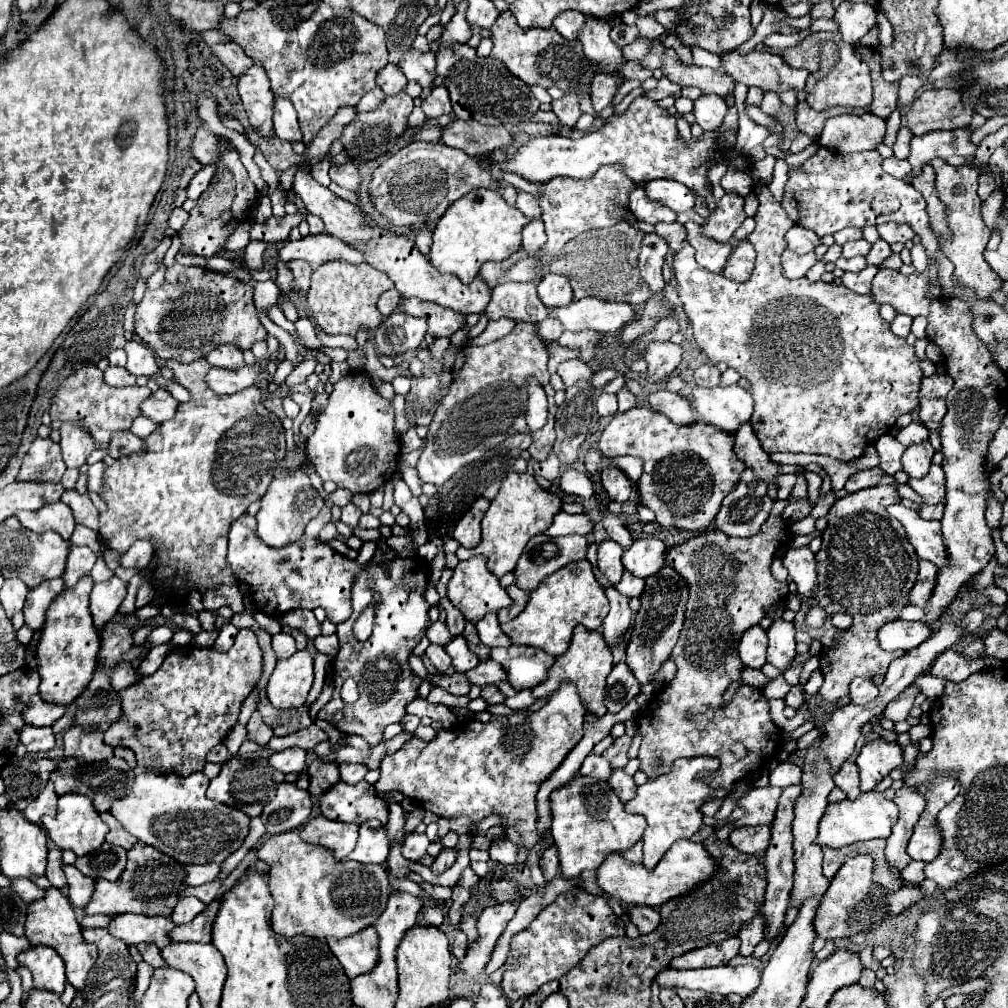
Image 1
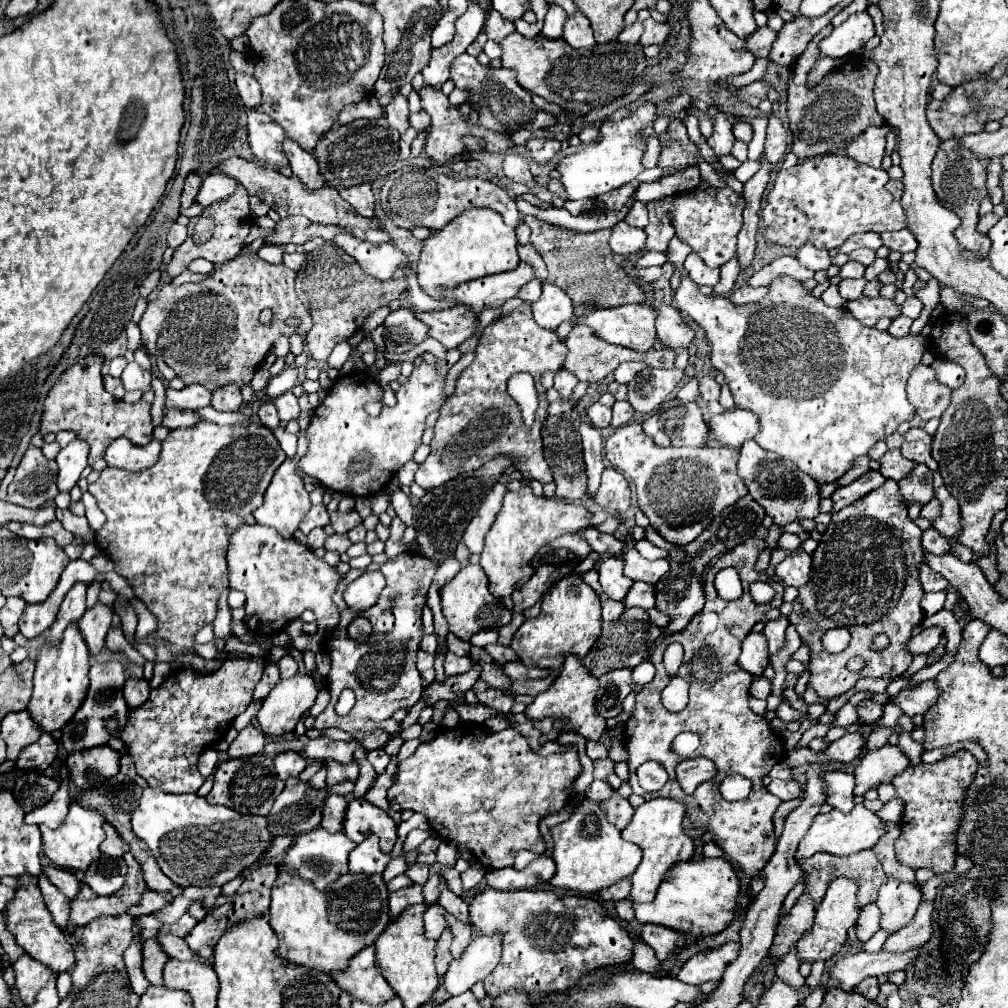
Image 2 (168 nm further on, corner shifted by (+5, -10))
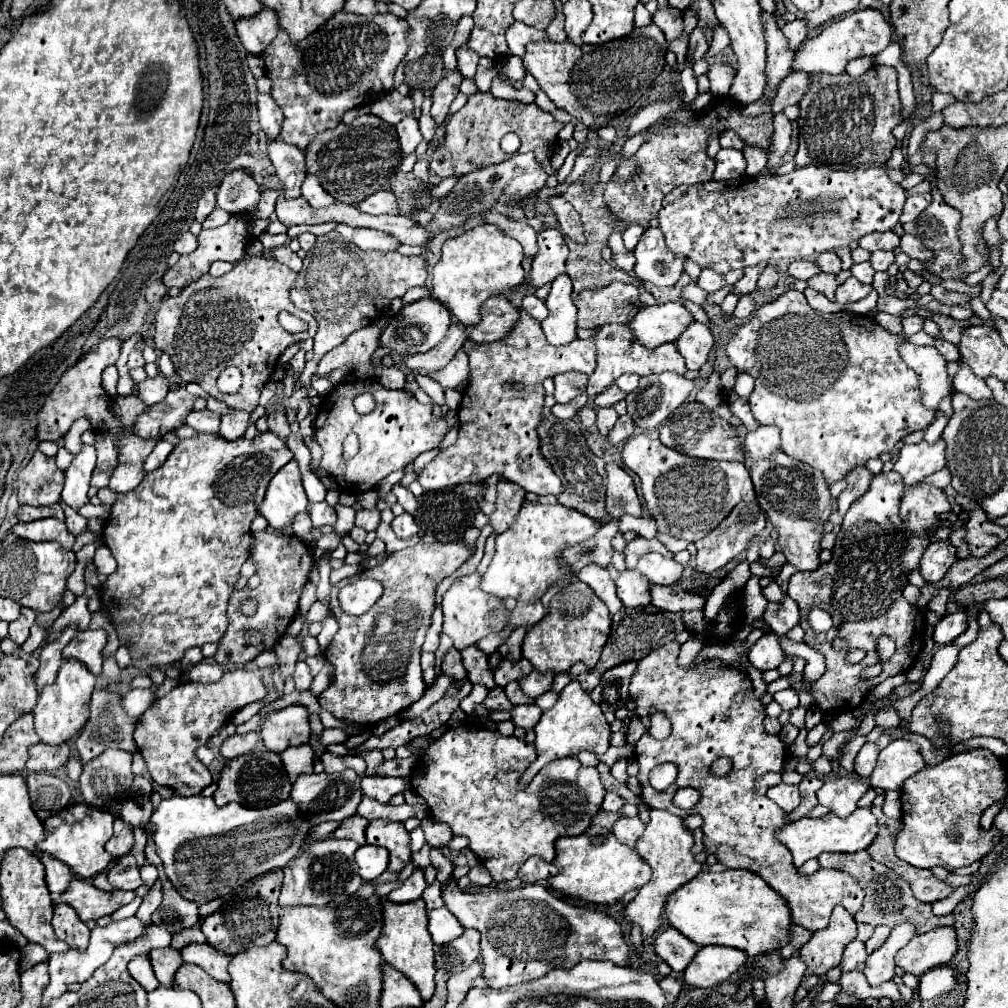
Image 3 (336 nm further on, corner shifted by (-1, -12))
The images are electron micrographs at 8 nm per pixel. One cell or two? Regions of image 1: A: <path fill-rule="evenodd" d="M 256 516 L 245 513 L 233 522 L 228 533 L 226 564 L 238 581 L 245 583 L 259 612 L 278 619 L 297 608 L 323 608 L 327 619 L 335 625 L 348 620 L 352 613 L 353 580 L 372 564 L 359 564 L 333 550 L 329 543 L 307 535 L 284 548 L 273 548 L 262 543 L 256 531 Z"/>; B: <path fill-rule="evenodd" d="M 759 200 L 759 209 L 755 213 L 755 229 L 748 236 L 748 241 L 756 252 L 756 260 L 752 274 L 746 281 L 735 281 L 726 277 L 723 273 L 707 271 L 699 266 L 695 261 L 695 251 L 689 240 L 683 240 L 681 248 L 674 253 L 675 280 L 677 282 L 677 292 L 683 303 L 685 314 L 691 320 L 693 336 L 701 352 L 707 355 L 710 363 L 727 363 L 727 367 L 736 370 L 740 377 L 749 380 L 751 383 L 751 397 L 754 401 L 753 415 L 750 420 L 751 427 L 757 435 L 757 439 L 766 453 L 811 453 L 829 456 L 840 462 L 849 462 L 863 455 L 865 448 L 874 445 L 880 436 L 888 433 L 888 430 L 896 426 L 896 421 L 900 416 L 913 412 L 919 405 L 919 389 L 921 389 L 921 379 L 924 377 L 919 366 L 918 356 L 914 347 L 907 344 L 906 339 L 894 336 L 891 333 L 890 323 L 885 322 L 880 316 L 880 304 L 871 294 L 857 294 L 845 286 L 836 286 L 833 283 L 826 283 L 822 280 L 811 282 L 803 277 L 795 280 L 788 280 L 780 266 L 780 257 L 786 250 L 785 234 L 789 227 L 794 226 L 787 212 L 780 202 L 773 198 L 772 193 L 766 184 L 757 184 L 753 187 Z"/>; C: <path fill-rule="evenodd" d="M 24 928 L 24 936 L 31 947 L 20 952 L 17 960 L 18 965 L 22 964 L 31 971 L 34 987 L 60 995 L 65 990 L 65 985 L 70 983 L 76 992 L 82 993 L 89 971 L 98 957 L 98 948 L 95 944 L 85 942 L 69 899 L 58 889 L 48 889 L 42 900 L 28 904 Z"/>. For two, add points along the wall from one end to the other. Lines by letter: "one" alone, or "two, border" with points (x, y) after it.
A: one
B: one
C: two, border (31, 947), (35, 945), (49, 945), (61, 958), (68, 982)

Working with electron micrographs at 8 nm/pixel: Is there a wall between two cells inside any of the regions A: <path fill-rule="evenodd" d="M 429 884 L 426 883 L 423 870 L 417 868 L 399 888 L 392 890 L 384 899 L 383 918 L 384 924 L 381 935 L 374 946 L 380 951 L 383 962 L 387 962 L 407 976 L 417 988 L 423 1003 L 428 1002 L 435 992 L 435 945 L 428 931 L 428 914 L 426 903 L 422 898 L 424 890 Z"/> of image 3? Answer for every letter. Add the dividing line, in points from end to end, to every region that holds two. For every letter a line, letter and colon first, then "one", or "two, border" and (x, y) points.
A: two, border (421, 898), (401, 903), (384, 900)

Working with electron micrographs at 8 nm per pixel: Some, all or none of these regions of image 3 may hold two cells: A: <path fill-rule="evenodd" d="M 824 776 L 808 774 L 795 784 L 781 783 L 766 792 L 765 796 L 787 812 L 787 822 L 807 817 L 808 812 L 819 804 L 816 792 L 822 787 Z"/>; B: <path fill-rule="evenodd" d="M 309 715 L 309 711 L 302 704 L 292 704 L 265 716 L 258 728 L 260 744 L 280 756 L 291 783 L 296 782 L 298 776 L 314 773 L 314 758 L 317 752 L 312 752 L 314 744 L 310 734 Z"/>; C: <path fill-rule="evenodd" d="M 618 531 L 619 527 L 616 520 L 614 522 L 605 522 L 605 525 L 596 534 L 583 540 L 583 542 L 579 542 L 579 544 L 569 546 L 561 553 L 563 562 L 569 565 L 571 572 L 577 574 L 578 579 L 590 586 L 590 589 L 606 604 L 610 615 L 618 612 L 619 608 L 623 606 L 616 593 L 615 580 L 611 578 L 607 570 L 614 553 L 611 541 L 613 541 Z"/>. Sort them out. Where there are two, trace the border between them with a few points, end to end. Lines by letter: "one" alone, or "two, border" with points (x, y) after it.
A: two, border (798, 785), (800, 801), (787, 813)
B: two, border (311, 742), (288, 747), (278, 754)
C: two, border (606, 567), (587, 563), (575, 573)

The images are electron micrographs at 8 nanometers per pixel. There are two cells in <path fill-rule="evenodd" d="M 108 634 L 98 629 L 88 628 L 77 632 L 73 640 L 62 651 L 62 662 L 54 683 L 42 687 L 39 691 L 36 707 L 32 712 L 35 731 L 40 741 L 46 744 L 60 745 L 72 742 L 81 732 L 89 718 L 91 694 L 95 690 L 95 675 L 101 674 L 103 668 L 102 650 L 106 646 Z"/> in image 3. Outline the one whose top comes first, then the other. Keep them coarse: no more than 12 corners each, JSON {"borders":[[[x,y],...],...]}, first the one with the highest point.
{"borders":[[[88,628],[64,647],[63,659],[76,659],[101,674],[108,634]],[[62,659],[32,712],[40,741],[72,742],[89,718],[95,674]]]}

